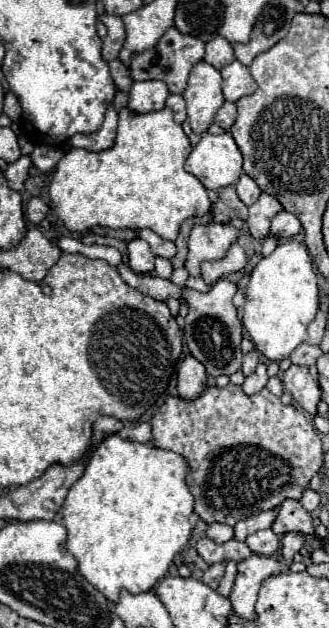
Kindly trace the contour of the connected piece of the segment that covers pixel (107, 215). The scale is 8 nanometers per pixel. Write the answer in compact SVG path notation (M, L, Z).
M129 107L119 111L119 127L115 145L105 151L87 151L87 149L69 149L57 163L49 197L55 205L55 213L65 223L69 231L85 233L91 227L111 227L111 229L151 229L159 237L175 241L179 225L195 215L203 215L209 211L211 201L207 197L207 189L201 181L183 169L185 159L191 153L191 143L183 133L181 125L173 121L173 111L163 107L161 111L151 113L133 113Z

